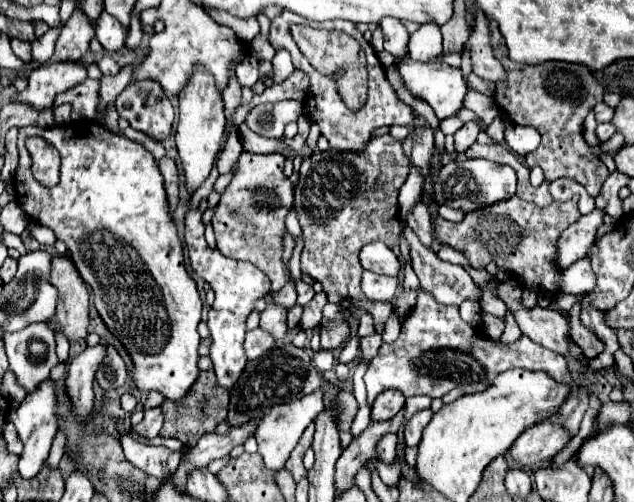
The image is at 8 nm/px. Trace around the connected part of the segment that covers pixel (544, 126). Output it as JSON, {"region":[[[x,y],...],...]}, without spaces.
{"region":[[[490,20],[490,36],[494,56],[500,56],[500,62],[506,70],[506,80],[498,82],[494,88],[496,106],[504,110],[512,122],[522,126],[534,126],[542,136],[542,142],[536,152],[526,156],[528,166],[540,166],[544,170],[546,182],[558,178],[574,178],[588,190],[590,196],[596,198],[610,172],[590,152],[590,146],[582,136],[582,124],[586,114],[596,106],[596,102],[602,102],[602,84],[586,66],[576,66],[568,62],[544,62],[538,66],[514,64],[508,58],[508,48],[498,30],[496,20]]]}

